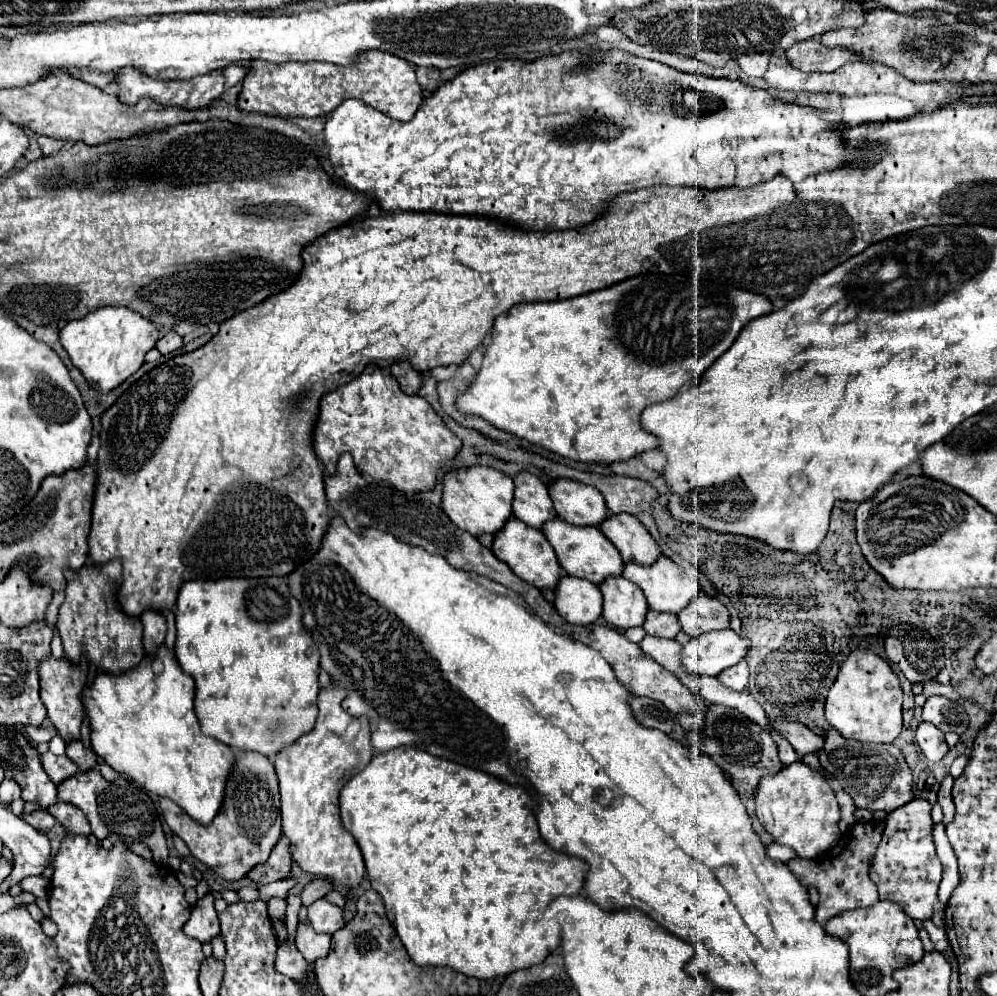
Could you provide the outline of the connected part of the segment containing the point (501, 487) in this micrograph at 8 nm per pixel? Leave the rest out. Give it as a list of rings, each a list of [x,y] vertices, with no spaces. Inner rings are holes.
[[[470,466],[460,470],[450,470],[442,480],[442,510],[452,518],[452,522],[470,532],[472,536],[480,536],[484,532],[496,534],[506,520],[512,516],[512,494],[514,482],[504,472],[490,466]]]

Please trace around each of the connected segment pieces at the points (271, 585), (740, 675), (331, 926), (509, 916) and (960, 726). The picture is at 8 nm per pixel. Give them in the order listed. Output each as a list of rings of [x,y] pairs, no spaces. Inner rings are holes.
[[[218,578],[218,580],[190,580],[182,584],[182,590],[178,592],[176,598],[176,658],[186,674],[190,674],[196,682],[196,702],[194,710],[202,726],[202,734],[210,738],[218,738],[220,742],[228,744],[234,750],[256,750],[268,758],[274,758],[284,746],[290,742],[296,742],[302,734],[308,734],[314,728],[316,716],[318,716],[318,706],[316,706],[316,696],[318,696],[318,646],[314,646],[314,640],[310,638],[310,630],[302,626],[302,606],[300,602],[290,594],[286,586],[286,578]]]
[[[738,662],[738,666],[732,666],[730,670],[724,670],[720,676],[724,686],[732,688],[732,690],[744,690],[748,684],[748,664],[746,662]]]
[[[320,898],[308,906],[308,920],[316,932],[326,932],[326,934],[334,934],[336,930],[346,926],[342,908],[334,906],[326,898]]]
[[[396,748],[390,752],[376,754],[360,774],[356,774],[350,782],[346,782],[346,786],[340,792],[340,812],[342,812],[344,828],[350,830],[350,834],[354,834],[364,854],[366,872],[372,888],[384,898],[388,920],[396,928],[410,958],[418,962],[418,966],[450,966],[466,976],[486,980],[486,978],[506,976],[506,974],[512,974],[514,970],[542,964],[542,960],[560,946],[560,934],[562,934],[560,926],[542,920],[542,912],[558,896],[580,894],[590,866],[582,858],[556,852],[542,840],[538,832],[538,822],[534,816],[534,800],[524,788],[510,786],[500,778],[494,778],[492,774],[430,756],[416,748]]]
[[[930,696],[922,706],[922,718],[932,722],[942,732],[962,734],[968,726],[968,716],[964,714],[962,704],[944,696]]]

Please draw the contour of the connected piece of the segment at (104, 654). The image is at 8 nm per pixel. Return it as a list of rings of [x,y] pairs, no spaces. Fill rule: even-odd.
[[[112,560],[106,562],[102,566],[94,566],[94,564],[84,564],[82,570],[66,570],[66,598],[60,606],[60,614],[58,614],[58,622],[56,628],[62,636],[64,642],[64,656],[70,662],[78,662],[80,652],[86,652],[88,658],[100,666],[102,670],[110,672],[110,674],[120,674],[126,672],[130,668],[134,668],[142,658],[144,658],[144,650],[142,650],[142,622],[136,616],[128,616],[126,612],[122,612],[116,592],[118,586],[122,584],[122,562],[120,560]]]

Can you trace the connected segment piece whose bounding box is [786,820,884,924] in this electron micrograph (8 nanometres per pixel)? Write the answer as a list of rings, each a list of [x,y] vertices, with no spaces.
[[[870,820],[870,822],[856,822],[848,834],[842,836],[842,840],[828,852],[826,858],[820,860],[804,860],[802,858],[792,858],[788,860],[788,868],[796,874],[800,884],[814,886],[820,894],[820,902],[816,906],[816,920],[820,924],[826,924],[832,916],[862,908],[862,906],[872,906],[878,902],[878,892],[874,882],[870,880],[870,866],[872,858],[876,854],[876,848],[882,840],[882,826],[884,822]]]

